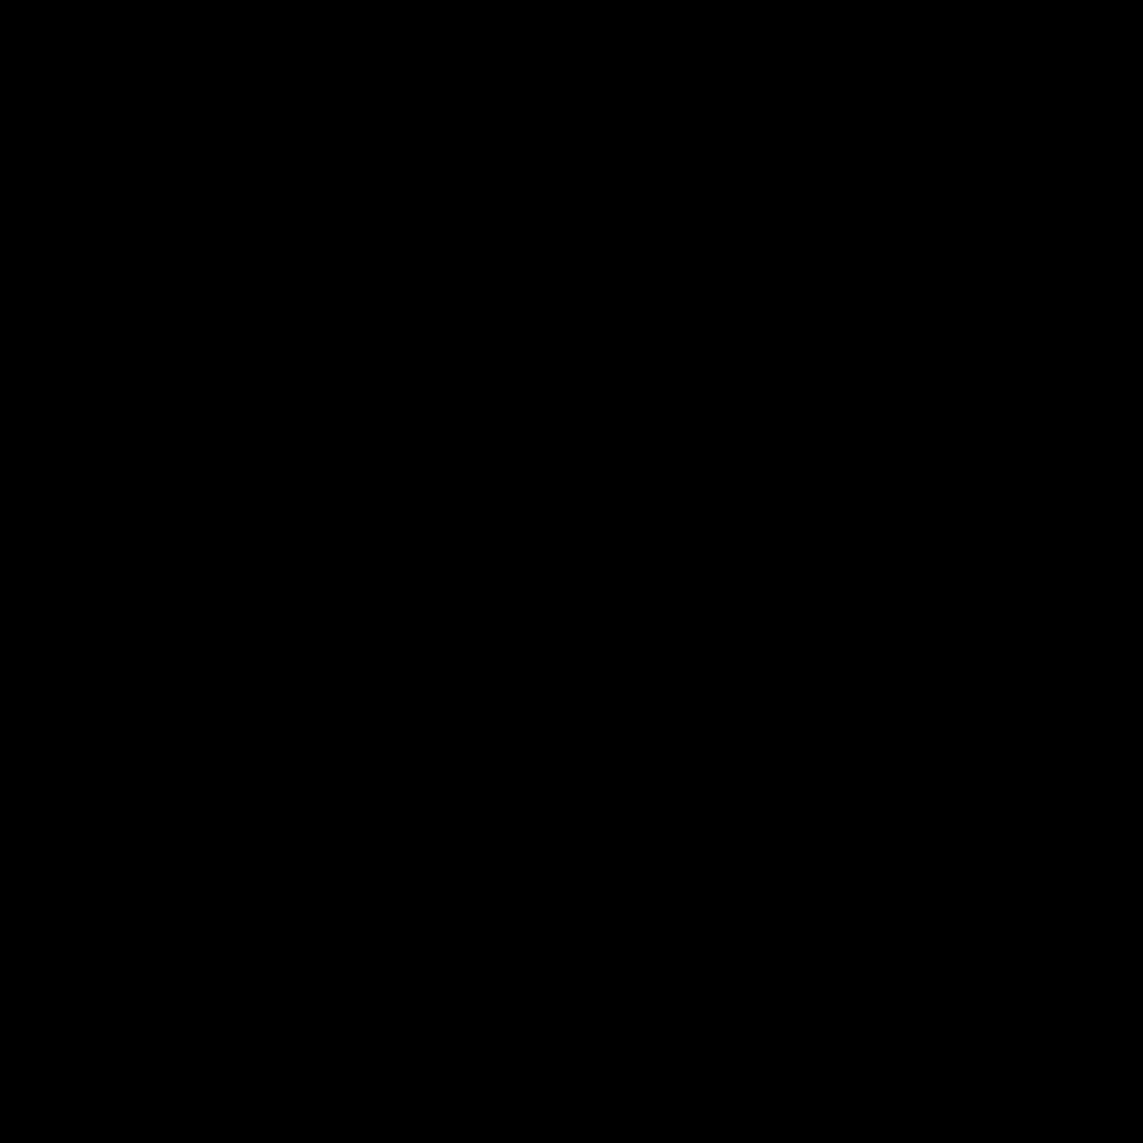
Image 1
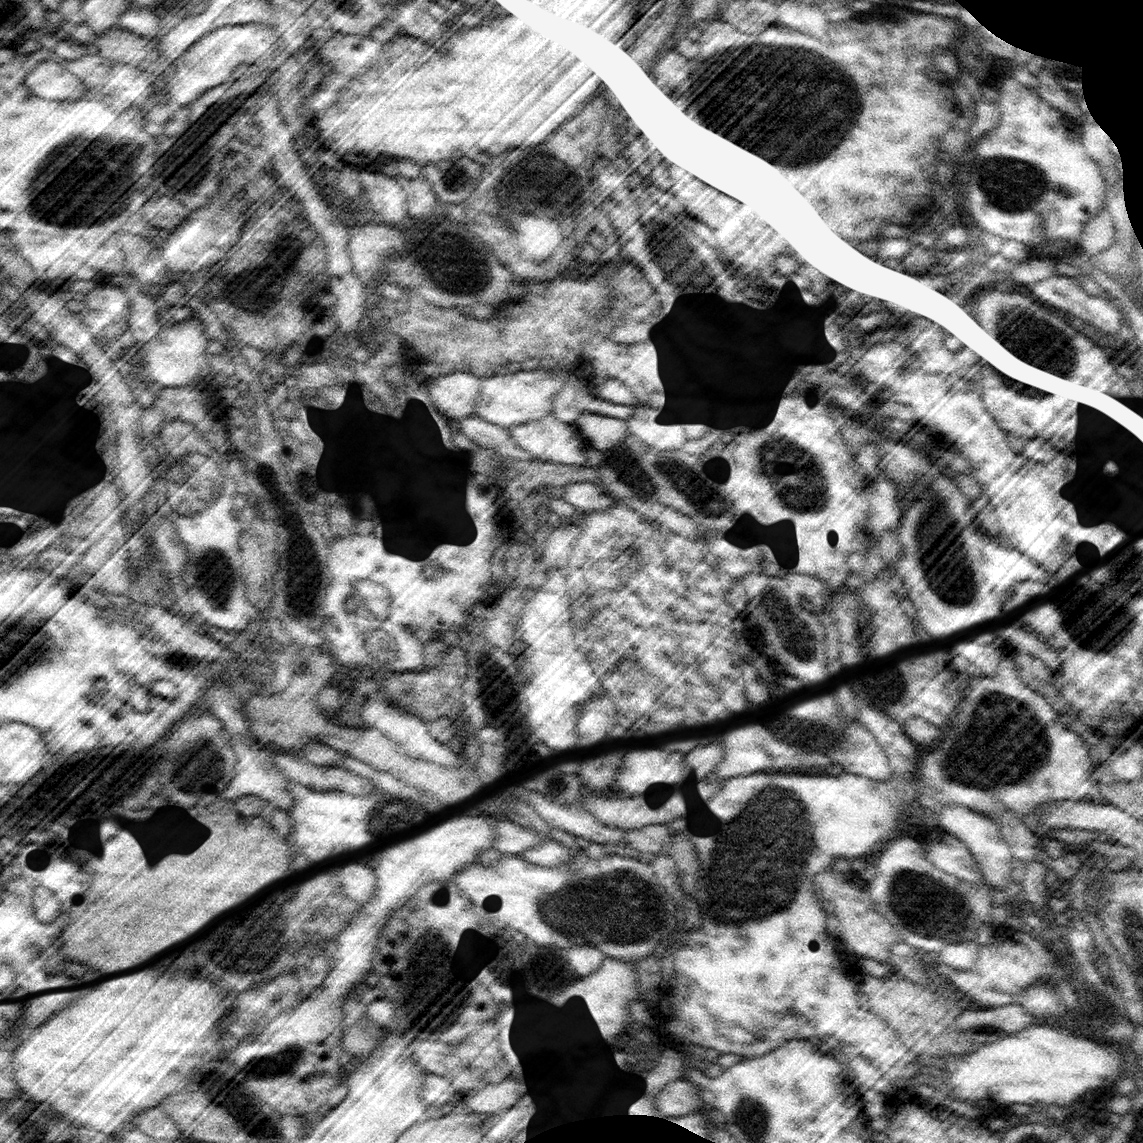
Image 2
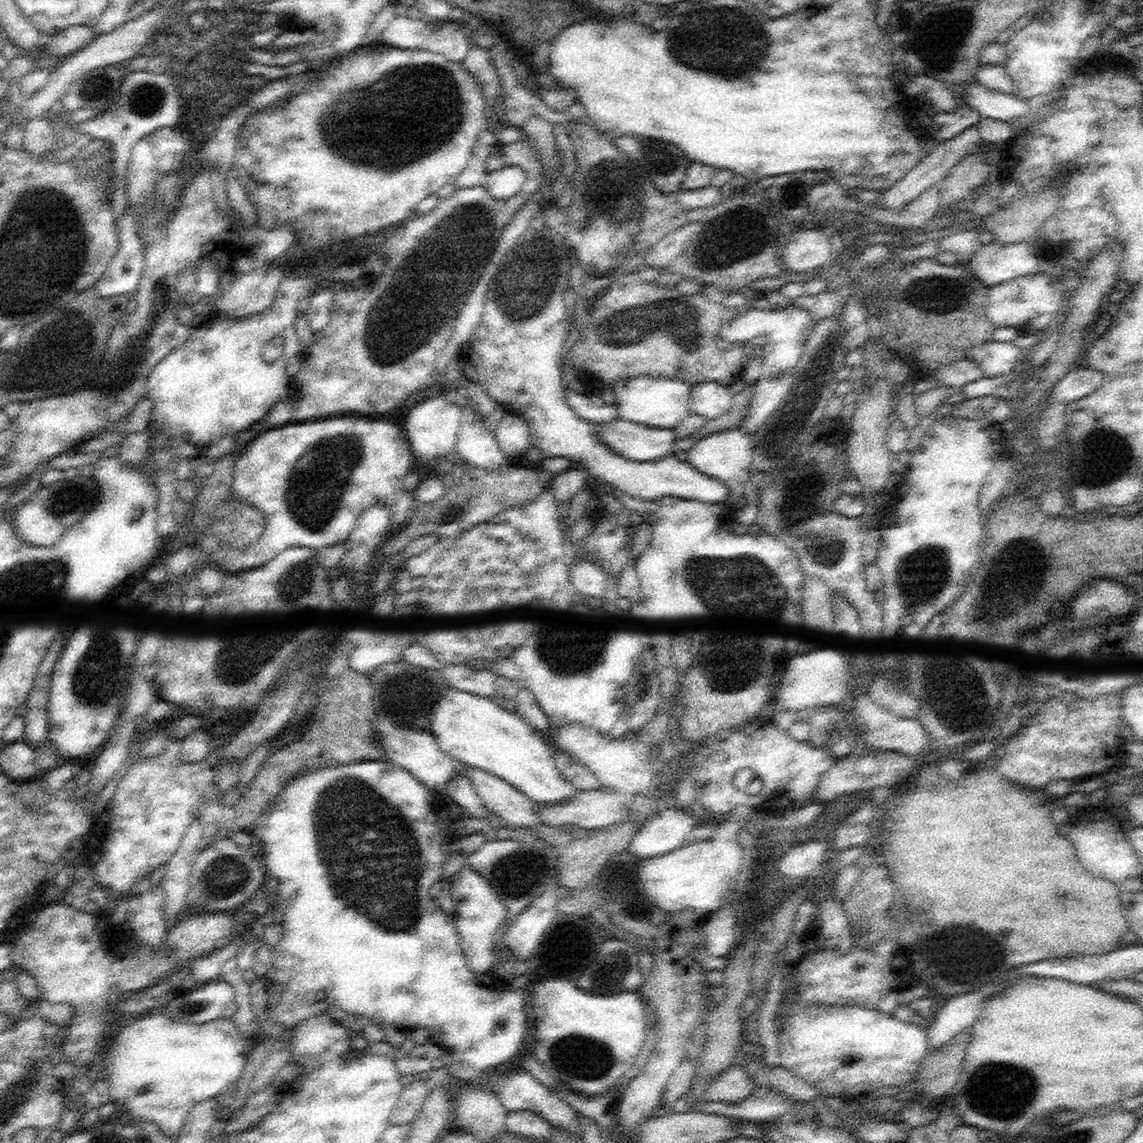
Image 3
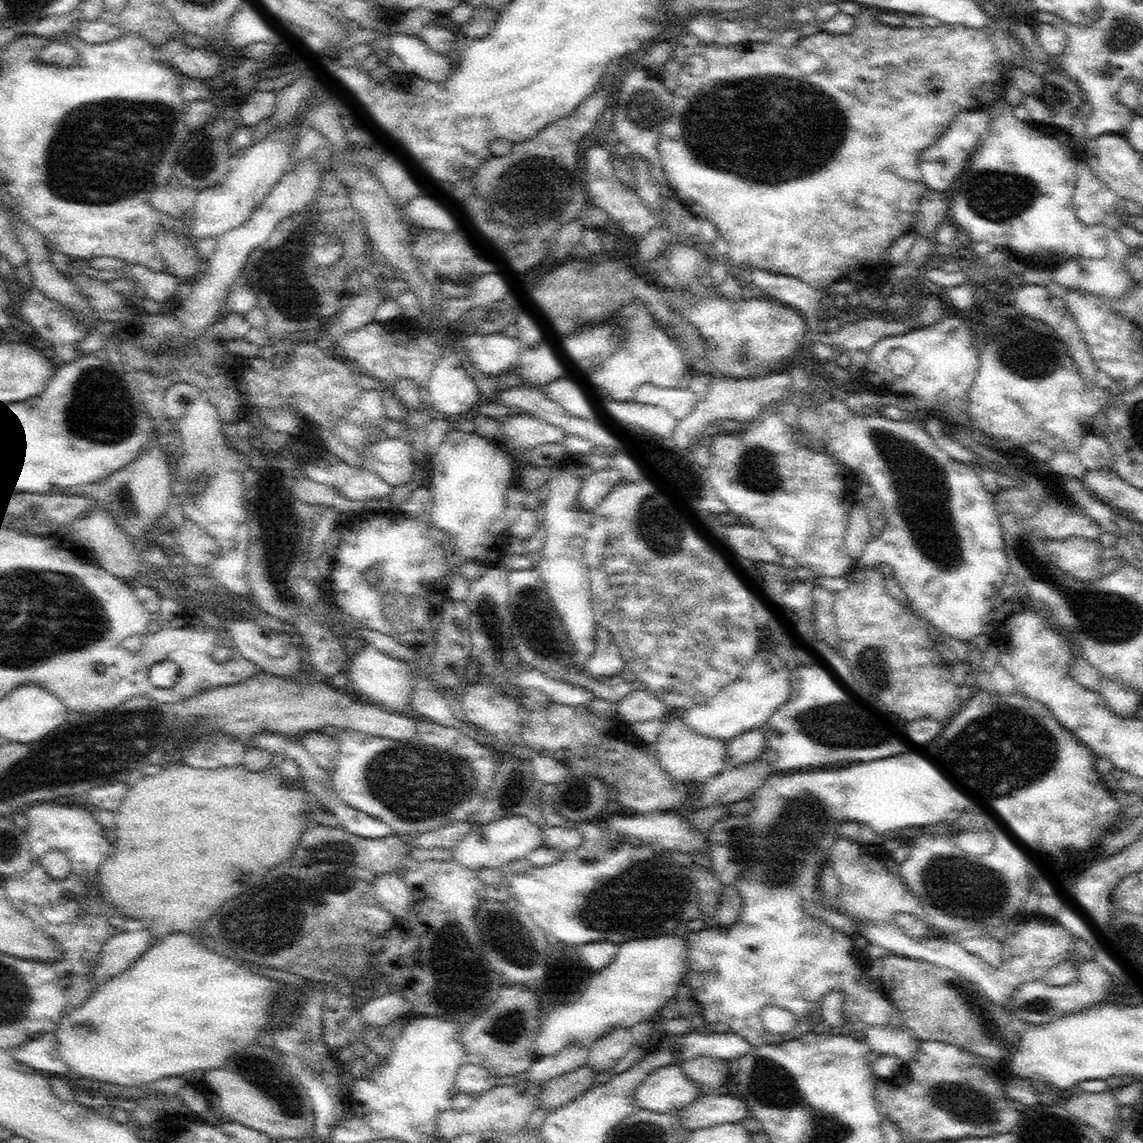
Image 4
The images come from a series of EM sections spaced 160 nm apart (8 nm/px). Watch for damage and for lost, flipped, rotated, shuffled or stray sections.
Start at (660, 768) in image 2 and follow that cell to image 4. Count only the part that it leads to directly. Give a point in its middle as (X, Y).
(685, 754)

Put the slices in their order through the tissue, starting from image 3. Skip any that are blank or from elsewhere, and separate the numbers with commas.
3, 2, 4

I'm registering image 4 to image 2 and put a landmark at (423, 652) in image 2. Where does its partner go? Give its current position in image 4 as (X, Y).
(430, 626)

